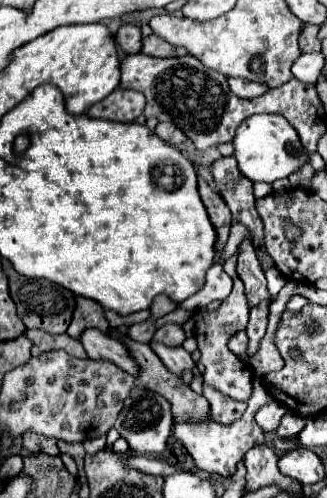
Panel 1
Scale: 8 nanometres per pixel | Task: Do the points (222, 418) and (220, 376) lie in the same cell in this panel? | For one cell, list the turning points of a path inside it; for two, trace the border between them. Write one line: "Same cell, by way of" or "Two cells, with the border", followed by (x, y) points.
Two cells, with the border (204, 384), (208, 384), (210, 387), (212, 387), (212, 389), (217, 389), (220, 393), (230, 396), (232, 399), (248, 402)

